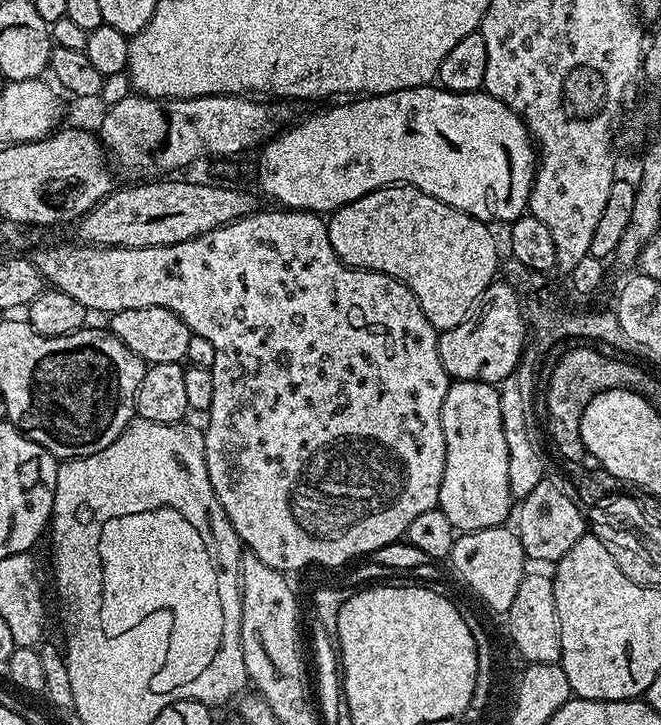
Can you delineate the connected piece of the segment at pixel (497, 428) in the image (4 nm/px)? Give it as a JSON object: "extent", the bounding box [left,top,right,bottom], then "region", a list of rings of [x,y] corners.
{"extent":[439,380,514,533],"region":[[[457,380],[449,383],[448,393],[442,402],[442,430],[444,431],[444,441],[446,442],[446,462],[444,463],[444,473],[442,474],[442,486],[440,487],[439,507],[450,518],[453,528],[461,533],[477,532],[483,528],[499,528],[505,523],[504,520],[513,515],[514,497],[510,486],[510,454],[507,450],[506,435],[503,434],[502,410],[499,409],[500,390],[497,385],[478,382],[477,380]]]}

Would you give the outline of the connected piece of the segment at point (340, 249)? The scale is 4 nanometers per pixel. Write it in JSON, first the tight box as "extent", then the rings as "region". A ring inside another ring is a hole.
{"extent":[326,186,497,330],"region":[[[385,186],[373,192],[367,192],[362,198],[358,198],[354,202],[342,206],[338,211],[331,213],[327,217],[326,223],[330,234],[330,246],[334,246],[334,250],[341,262],[348,264],[352,268],[362,268],[370,272],[381,272],[387,276],[393,276],[401,284],[405,284],[416,295],[416,301],[420,303],[420,309],[424,311],[428,321],[437,330],[461,327],[465,323],[464,319],[467,318],[468,311],[475,306],[476,300],[478,304],[485,290],[497,279],[496,240],[492,237],[491,230],[488,229],[491,227],[485,221],[475,220],[470,214],[466,214],[454,206],[446,206],[446,202],[442,202],[438,198],[434,198],[430,194],[411,186]]]}

